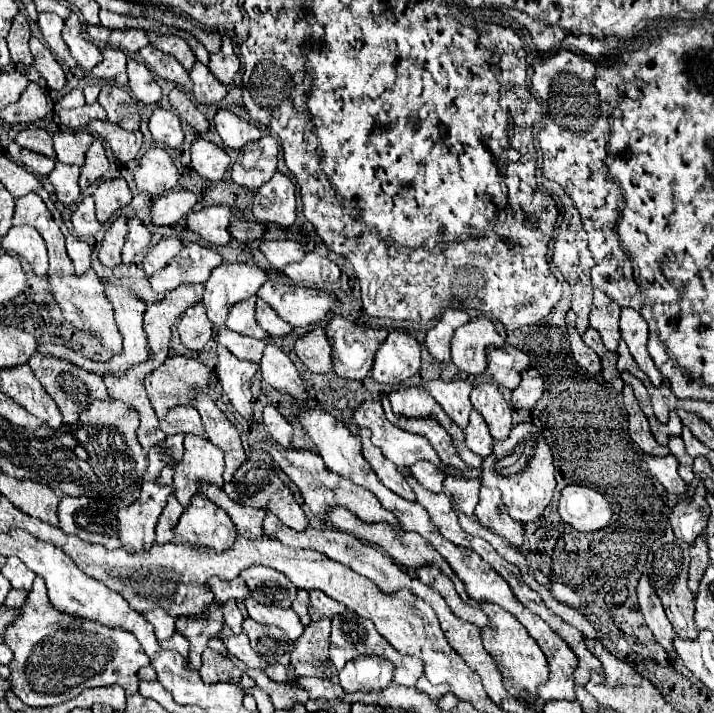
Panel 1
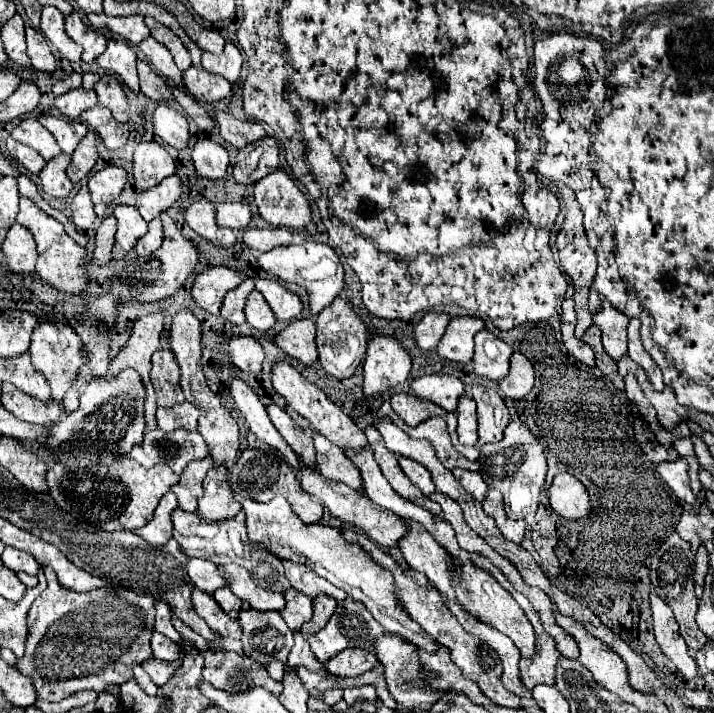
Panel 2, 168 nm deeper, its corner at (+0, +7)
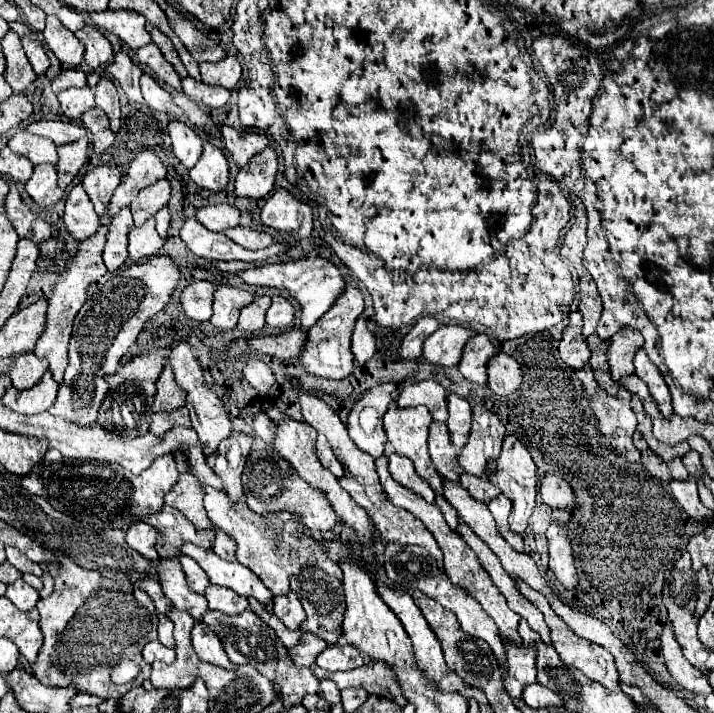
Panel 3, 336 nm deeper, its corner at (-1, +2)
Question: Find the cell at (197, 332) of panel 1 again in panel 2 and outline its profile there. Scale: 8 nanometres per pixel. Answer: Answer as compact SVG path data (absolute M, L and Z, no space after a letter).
M181 310L171 324L171 350L179 362L181 368L181 388L185 394L185 400L191 402L193 406L197 406L199 410L199 434L203 436L203 440L207 442L209 448L209 456L219 464L225 466L225 470L229 472L233 462L237 460L237 452L239 452L239 428L237 422L233 420L233 416L221 406L219 396L213 394L205 382L203 370L201 370L201 322L195 318L195 314L191 310Z

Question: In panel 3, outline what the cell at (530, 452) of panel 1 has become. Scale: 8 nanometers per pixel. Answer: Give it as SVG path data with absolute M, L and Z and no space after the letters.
M508 435L504 439L500 457L488 463L486 477L490 479L490 483L494 483L512 501L510 529L514 533L522 533L526 529L526 525L528 525L528 517L532 515L534 501L536 501L536 465L532 461L530 451L526 451L526 447L514 435Z

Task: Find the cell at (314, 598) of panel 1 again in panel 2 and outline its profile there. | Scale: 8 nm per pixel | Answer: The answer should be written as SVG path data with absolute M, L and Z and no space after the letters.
M283 560L283 566L285 566L285 576L287 580L291 582L293 588L301 590L303 594L307 594L309 598L317 598L321 594L329 594L331 598L335 600L345 600L345 592L337 586L333 586L331 582L327 582L325 578L317 576L313 570L309 570L307 566L301 566L301 564L295 564L291 560Z

